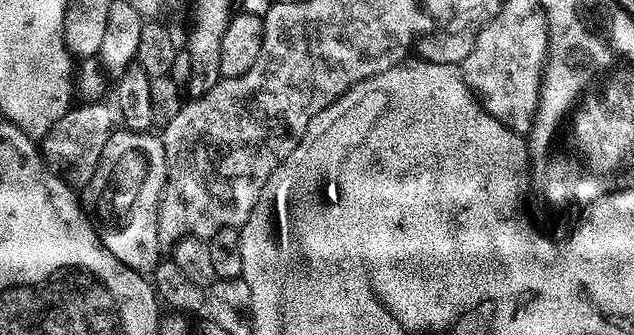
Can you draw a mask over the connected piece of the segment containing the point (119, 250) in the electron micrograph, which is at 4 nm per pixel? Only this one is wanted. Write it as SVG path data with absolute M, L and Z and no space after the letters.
M113 130L102 146L94 178L86 182L78 203L96 228L98 238L118 262L141 274L153 271L162 260L158 242L158 206L166 182L166 150L159 135Z

